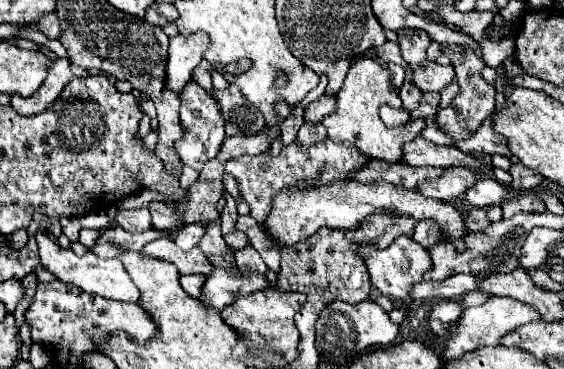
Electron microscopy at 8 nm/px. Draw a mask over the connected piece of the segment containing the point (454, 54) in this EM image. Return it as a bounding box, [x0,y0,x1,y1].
[436,46,494,142]

